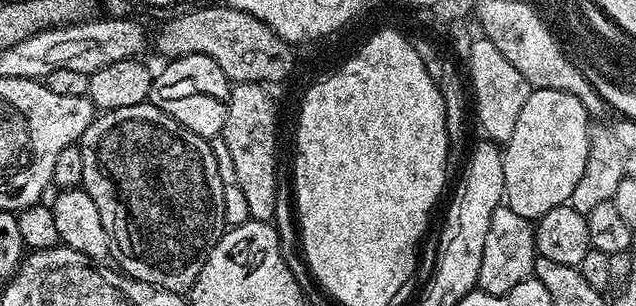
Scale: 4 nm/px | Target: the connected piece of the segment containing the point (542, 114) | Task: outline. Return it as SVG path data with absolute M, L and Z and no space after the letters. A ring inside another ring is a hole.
M558 89L529 90L526 105L522 105L522 113L518 113L518 122L514 125L514 133L510 133L504 153L504 197L506 206L514 209L518 217L526 217L533 221L541 219L550 209L565 206L571 200L578 181L582 178L582 169L586 169L586 161L590 153L590 137L588 129L590 116L582 101L570 93L562 93Z

